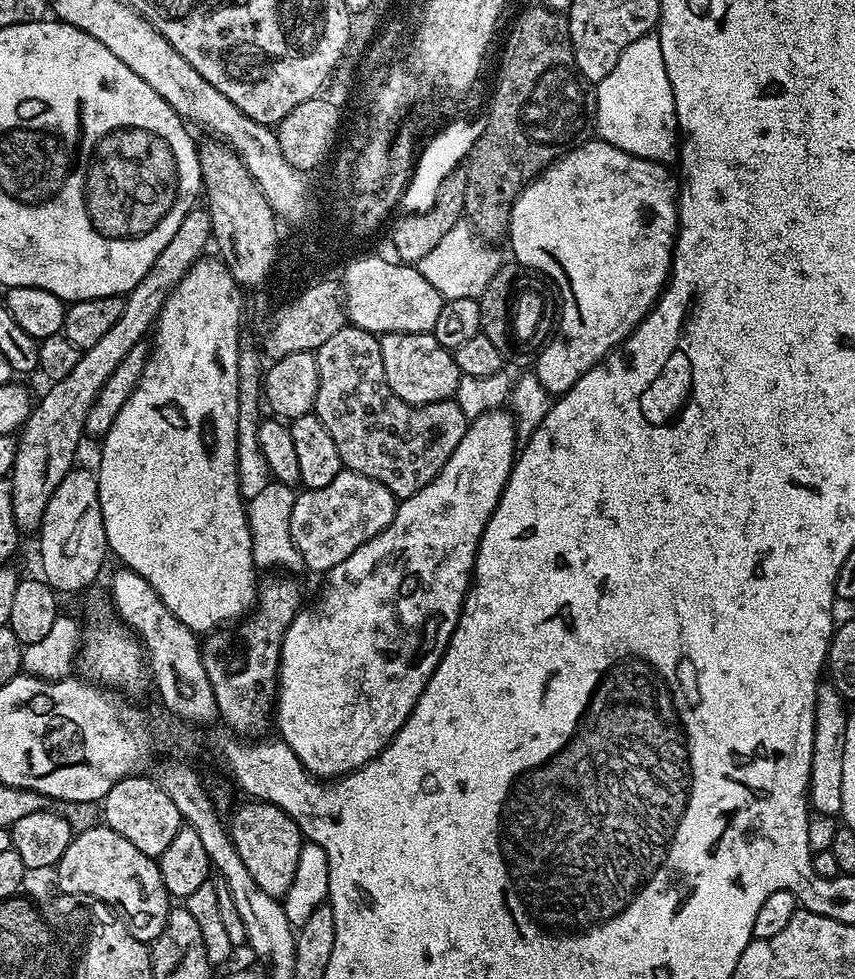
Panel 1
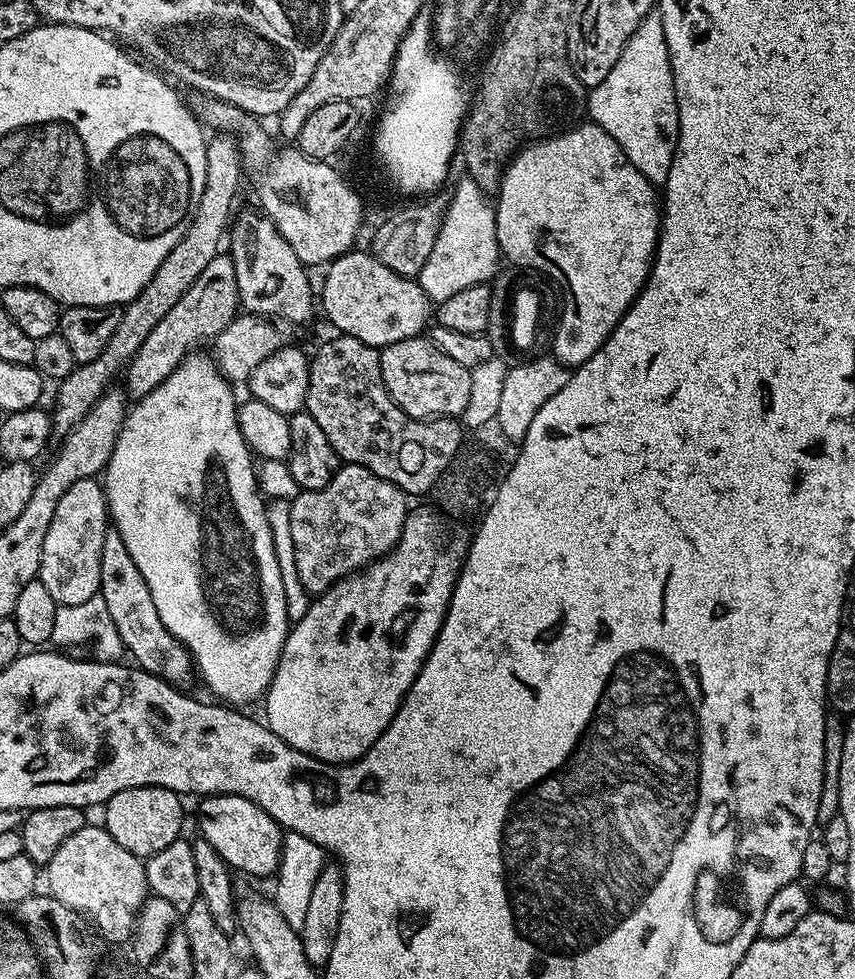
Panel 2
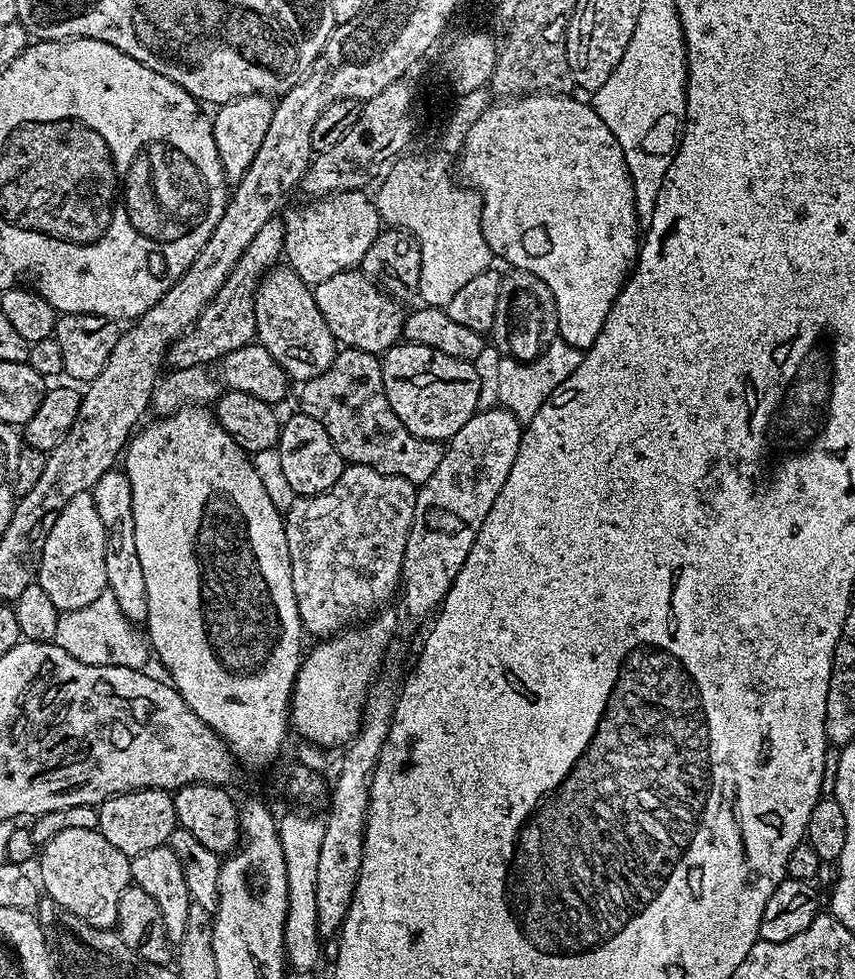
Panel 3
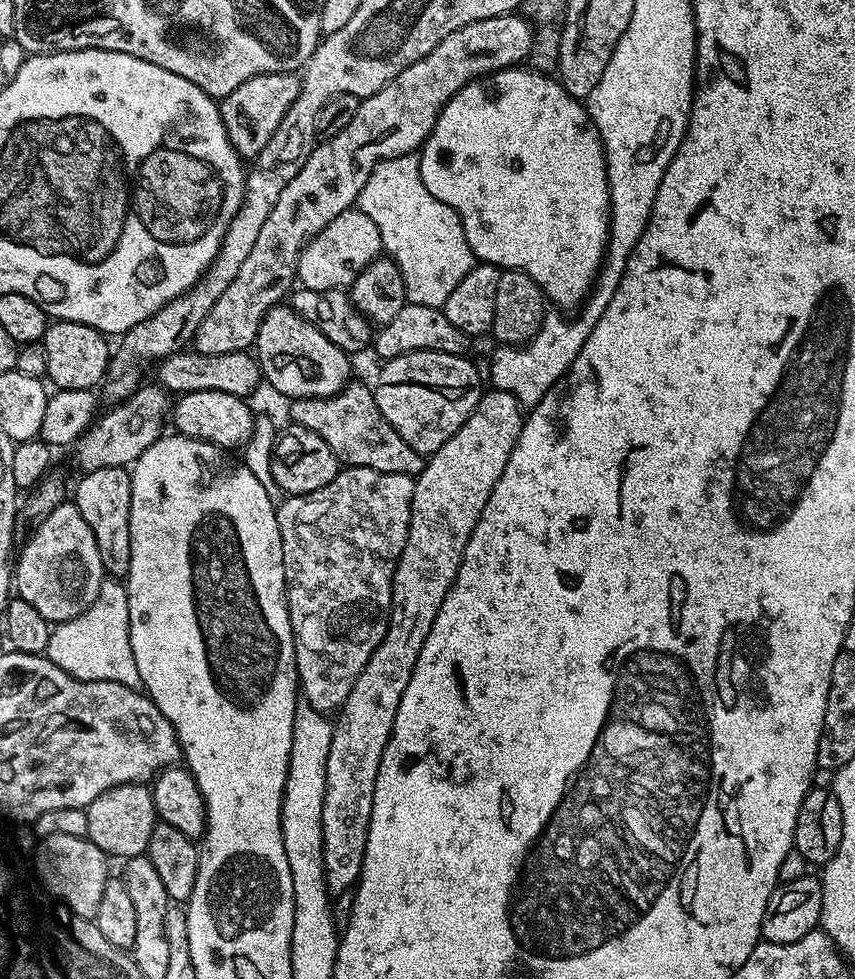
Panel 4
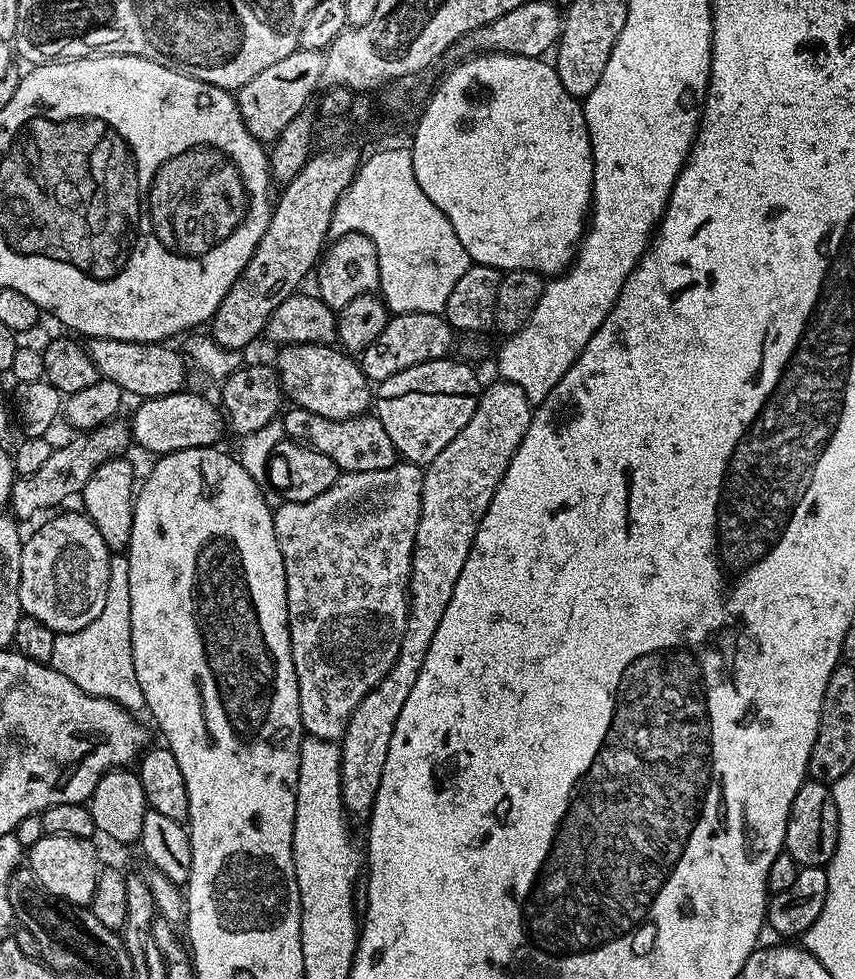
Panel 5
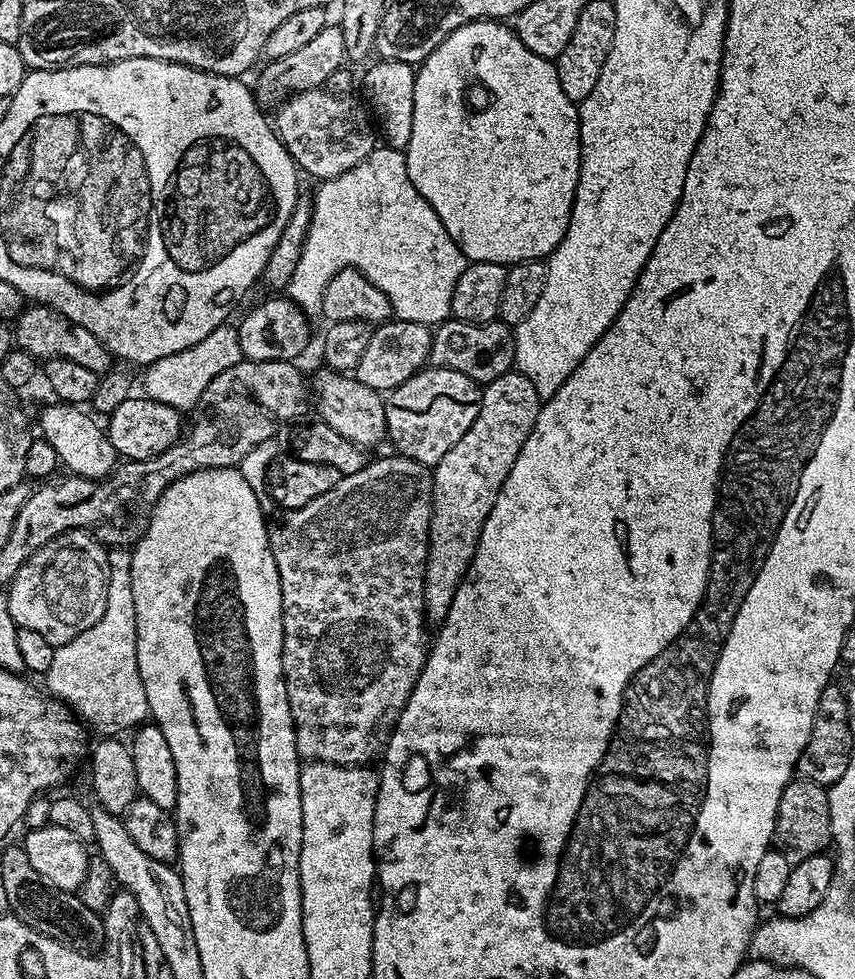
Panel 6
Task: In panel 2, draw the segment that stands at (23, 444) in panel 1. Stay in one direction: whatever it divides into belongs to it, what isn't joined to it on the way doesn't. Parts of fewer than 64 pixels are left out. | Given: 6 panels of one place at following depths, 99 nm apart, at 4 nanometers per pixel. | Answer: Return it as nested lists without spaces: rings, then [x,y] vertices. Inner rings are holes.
[[[216,134],[208,140],[206,150],[206,186],[202,190],[200,205],[196,216],[188,228],[188,233],[166,254],[162,266],[154,270],[154,278],[146,282],[146,286],[130,303],[123,305],[118,322],[118,330],[110,342],[106,342],[106,350],[94,358],[89,364],[77,364],[65,380],[59,381],[60,393],[56,396],[56,409],[51,409],[52,426],[57,437],[67,436],[80,419],[85,416],[92,404],[98,402],[98,398],[113,383],[116,371],[123,369],[132,359],[132,355],[146,342],[150,330],[174,310],[178,298],[194,286],[198,274],[210,266],[210,262],[221,251],[220,239],[225,239],[226,229],[229,227],[228,215],[232,212],[232,203],[236,200],[236,191],[240,188],[240,172],[242,173],[242,161],[237,141],[228,134]]]

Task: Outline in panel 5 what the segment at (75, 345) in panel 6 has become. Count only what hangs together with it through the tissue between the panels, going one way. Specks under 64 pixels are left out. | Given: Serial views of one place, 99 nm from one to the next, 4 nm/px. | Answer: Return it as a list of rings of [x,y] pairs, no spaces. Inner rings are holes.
[[[92,338],[87,341],[86,347],[88,349],[88,353],[90,354],[90,358],[94,362],[94,366],[96,369],[100,371],[101,377],[105,380],[109,380],[110,382],[114,382],[117,386],[119,386],[121,393],[127,394],[128,392],[132,396],[140,396],[136,398],[151,398],[153,396],[165,396],[166,394],[174,394],[175,392],[181,391],[185,387],[184,384],[184,364],[186,368],[186,360],[179,356],[178,353],[175,352],[174,349],[168,348],[172,346],[165,346],[163,343],[159,344],[139,344],[138,342],[126,342],[125,340],[115,340],[114,338],[106,338],[105,340],[99,338]]]

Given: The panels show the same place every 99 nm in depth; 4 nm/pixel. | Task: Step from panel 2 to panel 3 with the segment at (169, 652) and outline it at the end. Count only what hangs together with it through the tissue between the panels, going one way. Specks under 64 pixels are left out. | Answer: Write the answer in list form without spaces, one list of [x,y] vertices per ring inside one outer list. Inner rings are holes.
[[[122,470],[102,474],[91,490],[94,506],[98,506],[98,518],[106,530],[106,582],[107,591],[118,598],[122,614],[132,624],[143,625],[148,618],[146,610],[146,578],[142,578],[142,562],[138,559],[138,546],[134,543],[134,514],[132,513],[132,491],[128,476]]]

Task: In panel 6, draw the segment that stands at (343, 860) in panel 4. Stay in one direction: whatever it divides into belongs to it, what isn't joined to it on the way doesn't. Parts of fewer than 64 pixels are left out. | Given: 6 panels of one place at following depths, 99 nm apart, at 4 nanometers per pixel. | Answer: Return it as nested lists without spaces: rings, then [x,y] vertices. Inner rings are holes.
[[[510,370],[487,381],[480,393],[478,418],[470,430],[434,466],[432,472],[432,517],[428,531],[428,557],[424,575],[424,614],[438,626],[450,610],[450,602],[474,558],[482,526],[522,450],[541,406],[534,382],[520,372]]]

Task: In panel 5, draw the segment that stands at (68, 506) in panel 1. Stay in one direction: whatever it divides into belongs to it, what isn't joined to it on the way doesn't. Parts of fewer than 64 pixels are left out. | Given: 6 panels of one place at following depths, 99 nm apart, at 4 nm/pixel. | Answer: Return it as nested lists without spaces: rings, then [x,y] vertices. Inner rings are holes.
[[[77,510],[77,512],[64,512],[61,511],[59,514],[61,516],[56,516],[53,520],[48,520],[44,525],[41,526],[40,529],[37,530],[36,533],[33,534],[32,537],[25,539],[23,541],[22,547],[20,549],[20,585],[18,586],[18,598],[20,599],[20,610],[21,613],[25,616],[29,616],[30,618],[34,618],[38,622],[42,622],[42,626],[46,626],[54,633],[62,633],[62,632],[73,632],[74,630],[82,630],[82,626],[90,626],[90,622],[94,622],[94,618],[98,618],[98,614],[102,614],[102,606],[106,606],[106,586],[108,585],[108,562],[110,559],[110,549],[106,546],[106,542],[102,538],[102,534],[98,534],[98,530],[93,526],[92,521],[88,519],[87,515],[83,511]]]

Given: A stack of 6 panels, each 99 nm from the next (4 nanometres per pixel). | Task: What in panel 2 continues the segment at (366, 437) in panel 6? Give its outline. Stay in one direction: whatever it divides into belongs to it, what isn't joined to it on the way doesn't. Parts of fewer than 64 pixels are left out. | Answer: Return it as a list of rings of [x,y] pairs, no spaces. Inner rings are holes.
[[[263,214],[244,216],[234,228],[235,224],[230,232],[230,255],[236,267],[243,311],[254,316],[275,318],[280,322],[289,320],[292,324],[306,323],[312,316],[314,288],[312,292],[312,284],[308,281],[309,269],[298,258],[298,254],[290,250],[290,242],[278,234],[272,221]]]

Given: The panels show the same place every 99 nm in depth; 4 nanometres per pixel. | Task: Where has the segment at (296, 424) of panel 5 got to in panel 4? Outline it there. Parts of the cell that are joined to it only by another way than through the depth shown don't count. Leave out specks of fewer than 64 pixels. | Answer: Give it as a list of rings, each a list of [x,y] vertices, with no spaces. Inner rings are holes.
[[[349,382],[341,392],[333,396],[319,396],[309,400],[292,400],[289,403],[288,420],[298,426],[306,426],[306,430],[314,430],[330,450],[334,450],[336,459],[341,465],[354,468],[369,468],[390,474],[406,474],[413,478],[420,475],[426,460],[406,442],[402,442],[402,434],[382,418],[382,410],[378,410],[376,393],[364,384]]]

